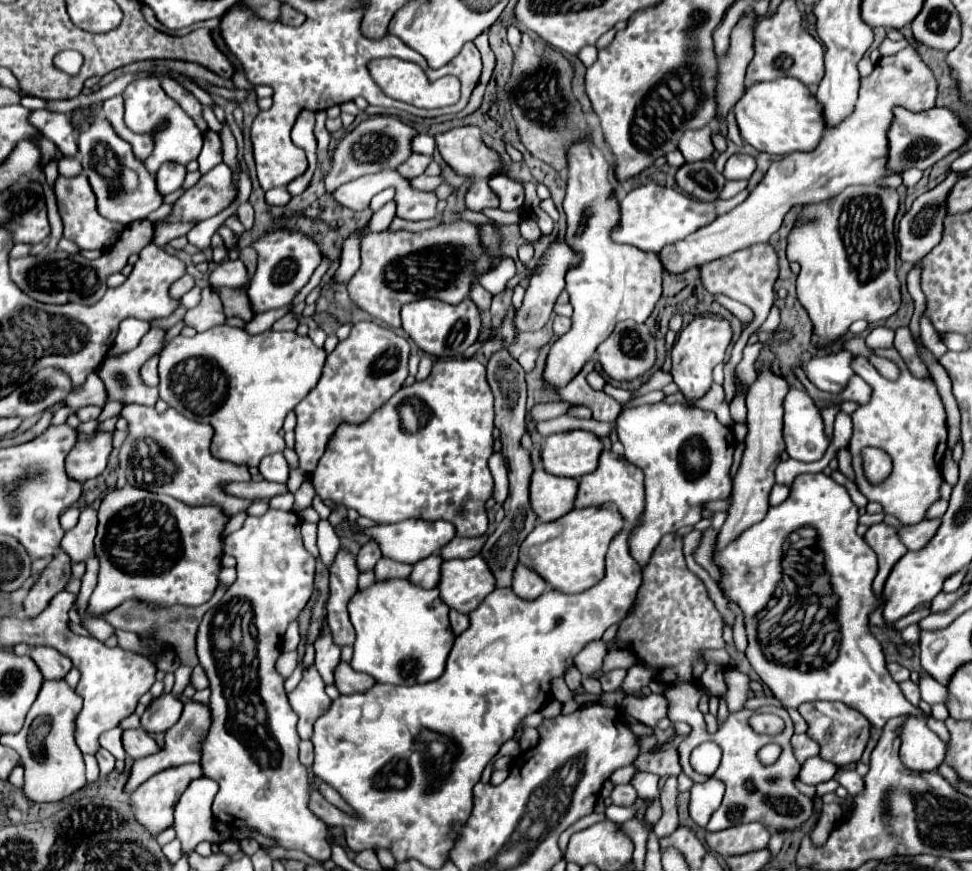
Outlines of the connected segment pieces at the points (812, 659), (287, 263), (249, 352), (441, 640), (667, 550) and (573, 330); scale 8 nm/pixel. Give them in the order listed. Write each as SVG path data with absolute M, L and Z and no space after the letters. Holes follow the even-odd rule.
M824 473L798 475L790 485L786 501L770 507L760 523L746 529L746 533L724 551L714 553L714 561L722 569L724 595L744 611L748 633L746 657L784 709L798 709L808 701L840 701L868 717L874 727L884 727L888 719L900 715L926 717L922 709L912 707L904 699L898 683L886 669L880 643L868 631L868 613L876 603L882 603L882 597L874 599L872 595L876 555L856 533L856 527L858 509L846 487ZM760 621L770 625L770 635L764 635L764 647L784 651L762 651L762 635L758 633Z
M286 227L264 233L260 239L252 241L250 247L258 253L258 267L248 289L248 297L256 313L264 313L288 305L294 299L294 295L310 281L314 269L322 261L320 247L310 235Z
M218 325L194 337L174 337L160 353L160 399L184 417L208 423L214 427L214 437L210 451L216 459L258 467L260 459L278 451L284 451L284 439L278 435L284 417L294 409L308 391L316 385L322 375L326 351L316 347L308 335L298 335L296 331L264 331L250 335L240 327Z
M408 579L374 583L366 591L356 591L356 595L350 599L348 611L350 611L350 621L356 629L356 643L352 657L352 667L356 671L372 675L378 683L390 683L390 685L428 683L442 677L446 667L446 657L454 643L454 635L448 625L448 607L440 601L438 589L426 591L416 585L410 585Z
M666 535L644 569L644 583L638 591L636 609L618 629L618 639L628 643L642 663L656 669L660 683L696 683L704 671L698 649L722 649L722 615L708 597L704 583L686 569L682 537Z
M586 135L586 137L576 139L568 147L566 161L568 161L568 187L566 187L566 199L564 199L564 213L568 217L566 237L568 237L568 243L576 251L582 253L582 265L578 265L576 269L570 269L570 273L566 277L566 291L570 293L570 305L574 307L574 315L572 315L570 331L552 343L550 353L548 353L544 379L548 381L548 385L552 389L566 385L584 367L584 363L594 357L596 347L604 341L604 337L608 337L608 333L612 333L612 329L618 321L630 319L636 323L644 323L662 297L662 263L660 263L658 255L640 251L634 245L618 245L608 237L608 231L618 221L618 201L614 197L614 183L610 181L610 163L608 163L606 155L602 153L602 149L598 149L594 145L592 137ZM582 211L586 213L588 219L586 219L584 233L580 237L576 237L574 233L580 225Z

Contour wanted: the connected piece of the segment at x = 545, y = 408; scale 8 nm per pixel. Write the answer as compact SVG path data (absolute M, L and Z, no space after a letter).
M558 401L558 403L538 403L532 407L532 419L534 421L544 421L544 419L550 419L550 417L558 417L558 415L564 415L566 409L570 407L570 403L564 403L564 401Z

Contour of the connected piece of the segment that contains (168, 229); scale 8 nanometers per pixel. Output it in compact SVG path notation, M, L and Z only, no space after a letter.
M156 221L154 223L154 243L164 247L170 239L180 237L192 229L192 223L170 223L170 221Z

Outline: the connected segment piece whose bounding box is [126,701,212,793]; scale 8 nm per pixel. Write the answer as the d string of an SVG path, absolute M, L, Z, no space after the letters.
M188 701L184 705L184 713L182 713L180 721L172 729L168 729L164 747L158 753L154 753L154 755L148 755L148 757L142 757L142 759L134 761L132 773L130 773L130 779L128 779L128 785L126 785L126 791L132 793L136 787L140 787L144 781L148 781L158 771L164 771L168 767L178 767L178 765L184 765L184 763L200 761L202 759L202 743L208 737L210 725L212 725L212 711L210 711L210 707L204 705L204 703L198 703L198 701Z

